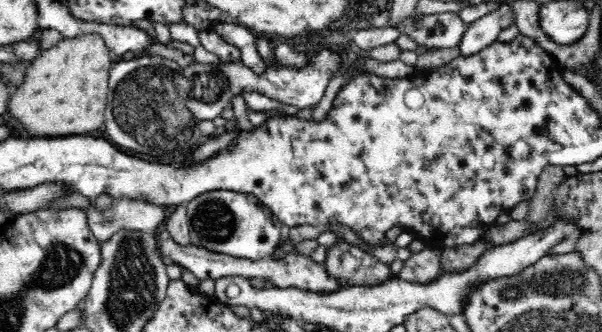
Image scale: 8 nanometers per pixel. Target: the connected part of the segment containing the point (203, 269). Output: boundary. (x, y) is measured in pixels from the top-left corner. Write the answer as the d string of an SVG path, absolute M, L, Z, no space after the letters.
M172 238L166 242L158 242L158 248L160 248L160 254L164 256L164 260L172 260L174 264L182 266L184 270L194 272L200 280L206 280L206 278L220 280L226 276L242 276L248 280L264 278L264 280L270 280L274 284L274 288L298 288L302 292L314 292L314 294L334 294L334 292L340 292L350 286L350 280L344 280L342 276L332 276L328 272L326 264L318 264L310 256L302 256L296 250L290 252L286 258L266 258L260 262L252 262L252 260L236 260L232 256L216 254L216 252L210 252L200 246L176 244Z

